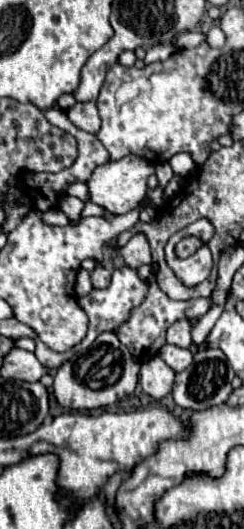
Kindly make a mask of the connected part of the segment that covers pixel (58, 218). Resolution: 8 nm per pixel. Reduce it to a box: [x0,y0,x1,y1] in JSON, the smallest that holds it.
[43,208,70,226]

